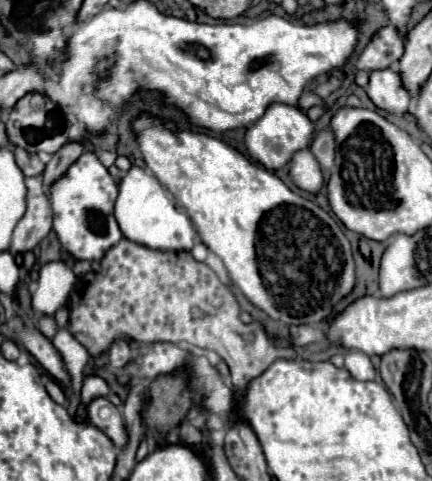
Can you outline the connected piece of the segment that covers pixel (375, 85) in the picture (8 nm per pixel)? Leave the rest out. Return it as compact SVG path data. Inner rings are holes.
M394 68L370 72L370 82L366 86L366 94L378 108L382 108L390 114L402 116L408 112L410 94L404 88L402 78Z

